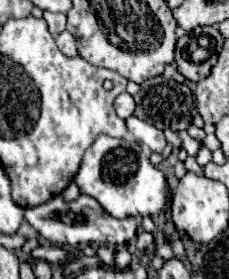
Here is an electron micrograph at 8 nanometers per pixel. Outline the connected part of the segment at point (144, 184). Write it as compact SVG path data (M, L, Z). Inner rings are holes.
M97 136L91 148L87 148L73 182L79 186L81 194L93 196L103 210L115 218L159 214L165 206L167 182L163 172L149 162L149 156L151 150L135 140Z

